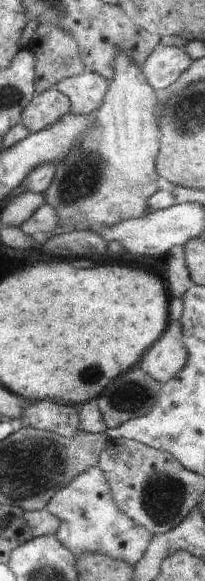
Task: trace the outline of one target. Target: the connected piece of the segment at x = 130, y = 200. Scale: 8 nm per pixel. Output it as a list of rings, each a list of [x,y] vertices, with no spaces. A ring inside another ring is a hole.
[[[123,48],[114,57],[113,75],[102,106],[94,113],[94,122],[79,136],[79,141],[66,153],[56,165],[51,185],[44,193],[46,203],[56,211],[60,219],[58,228],[51,235],[43,232],[32,235],[32,247],[39,249],[53,234],[65,233],[75,229],[99,229],[116,226],[119,222],[140,218],[150,211],[150,199],[157,190],[160,175],[156,170],[155,160],[160,150],[160,127],[158,114],[160,99],[155,88],[147,81],[129,48]]]

